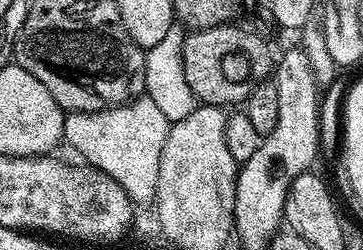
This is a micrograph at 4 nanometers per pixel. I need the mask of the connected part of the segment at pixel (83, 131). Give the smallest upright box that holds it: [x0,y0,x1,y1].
[64,94,170,205]

